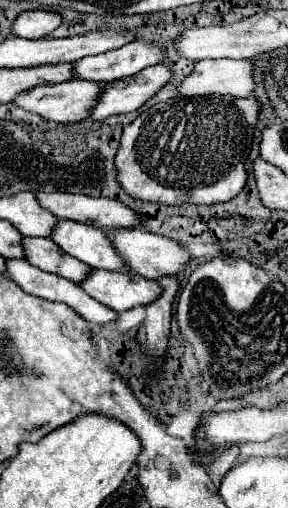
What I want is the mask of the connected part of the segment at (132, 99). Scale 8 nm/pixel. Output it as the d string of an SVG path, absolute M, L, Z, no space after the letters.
M158 63L132 77L124 77L112 83L106 83L96 99L94 109L90 111L88 119L102 121L112 115L136 111L142 103L146 103L162 85L168 83L172 77L168 65Z

